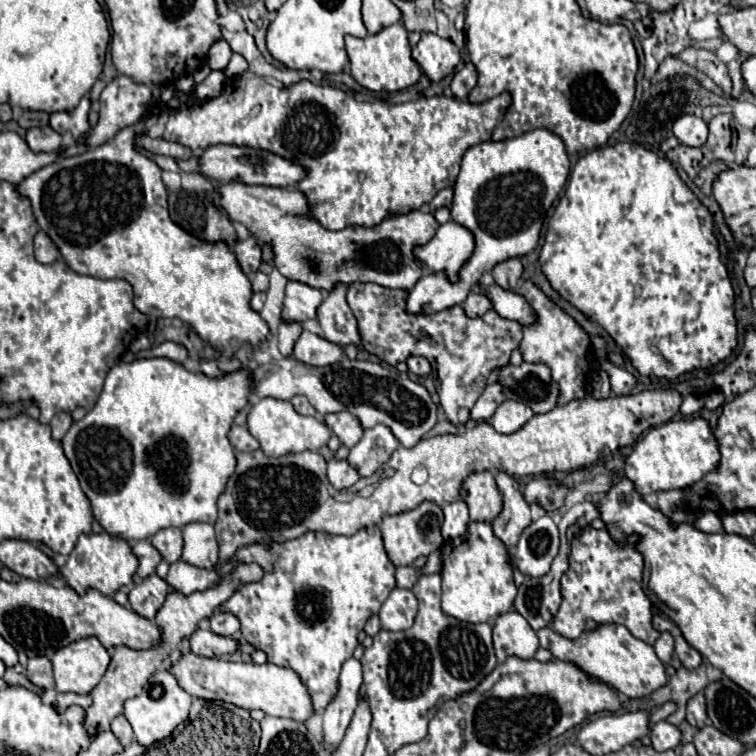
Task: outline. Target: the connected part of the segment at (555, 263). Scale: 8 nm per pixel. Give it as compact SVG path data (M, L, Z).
M619 142L613 146L601 146L597 150L587 152L581 156L571 170L569 184L565 188L565 196L559 200L555 214L549 220L545 242L541 248L541 268L547 280L551 282L553 290L557 290L567 302L571 302L577 310L581 310L589 320L597 322L623 350L623 354L631 360L633 368L649 378L667 378L675 380L683 376L685 372L693 370L707 370L723 362L733 354L737 348L737 318L735 318L735 292L731 286L731 278L727 274L727 268L721 260L719 252L719 240L715 236L715 220L713 214L699 202L695 192L681 180L677 168L673 162L665 156L655 154L653 150L647 150L633 142Z

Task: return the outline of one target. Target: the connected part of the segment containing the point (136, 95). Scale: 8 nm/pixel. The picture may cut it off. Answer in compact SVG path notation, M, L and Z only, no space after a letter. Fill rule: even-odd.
M119 74L101 92L99 122L93 128L87 144L91 148L109 142L119 130L135 124L151 102L151 88L137 84L129 76Z

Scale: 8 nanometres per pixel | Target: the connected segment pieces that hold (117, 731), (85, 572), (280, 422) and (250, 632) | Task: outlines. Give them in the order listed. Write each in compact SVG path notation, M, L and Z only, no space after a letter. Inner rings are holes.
M117 716L113 722L111 722L111 730L113 730L113 734L117 736L117 740L123 744L123 746L127 746L127 744L131 744L133 742L133 728L131 728L131 724L127 722L127 718L125 716Z
M101 532L79 538L69 560L65 562L65 566L61 566L61 576L77 594L85 594L87 590L95 588L105 596L111 596L123 586L129 586L133 582L135 570L137 570L137 558L133 556L131 546L121 538L113 538L111 534Z
M261 398L255 402L247 416L247 428L249 432L259 440L261 450L267 456L285 456L285 454L297 454L297 452L317 452L319 448L327 446L331 432L325 428L325 422L317 416L301 416L295 412L291 402L275 400L275 398Z
M369 526L353 536L307 532L285 542L253 542L241 546L231 560L219 562L213 568L197 568L179 560L169 566L167 584L189 596L221 584L223 576L233 572L237 564L249 562L257 562L263 568L263 578L241 584L219 610L239 618L243 638L257 650L263 650L267 662L297 672L309 690L315 714L319 714L337 696L341 664L353 656L359 644L357 634L395 588L395 566L383 548L381 530ZM309 598L317 604L313 612L307 612L303 606Z

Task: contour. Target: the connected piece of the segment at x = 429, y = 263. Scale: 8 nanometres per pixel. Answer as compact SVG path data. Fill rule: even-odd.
M449 220L437 228L435 236L427 244L415 246L413 254L431 274L443 272L447 280L457 282L461 268L469 262L469 256L473 256L473 248L473 232L469 232L463 224Z

